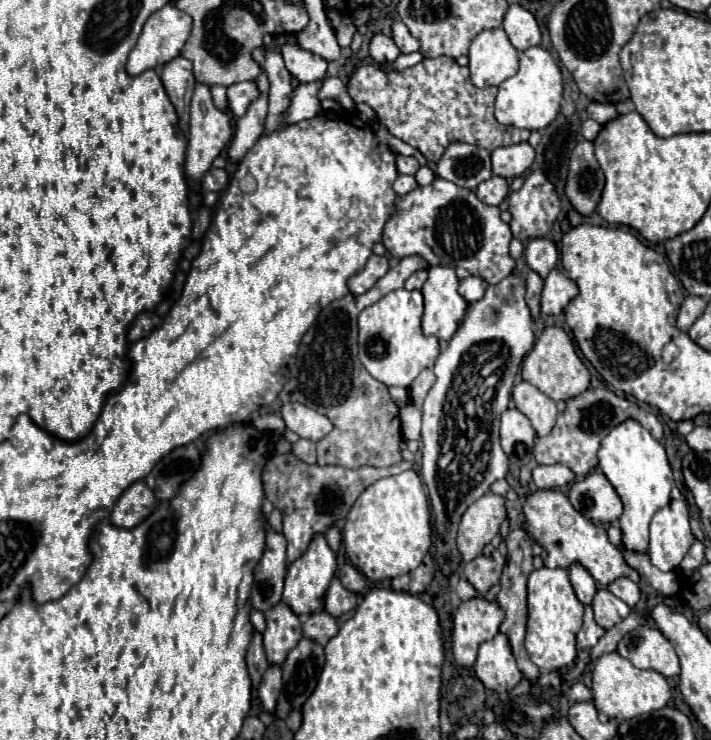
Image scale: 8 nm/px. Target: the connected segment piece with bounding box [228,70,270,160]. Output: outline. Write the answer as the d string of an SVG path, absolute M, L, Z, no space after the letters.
M262 70L254 78L254 84L258 86L260 96L252 102L250 110L236 122L234 140L228 148L228 158L232 158L232 160L240 160L256 144L256 140L264 132L264 118L268 112L268 88L270 88L268 74Z

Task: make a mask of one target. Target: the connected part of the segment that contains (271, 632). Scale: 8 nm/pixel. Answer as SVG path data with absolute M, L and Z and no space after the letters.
M280 602L264 612L266 630L264 630L264 648L268 662L282 664L286 654L298 644L302 638L302 626L298 616L290 610L288 604Z

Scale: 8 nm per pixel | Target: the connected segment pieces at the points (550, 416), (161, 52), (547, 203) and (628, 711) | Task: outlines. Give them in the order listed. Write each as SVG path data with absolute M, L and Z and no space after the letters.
M518 382L512 390L512 400L516 408L528 416L538 436L548 436L556 424L556 402L534 388L530 382Z
M166 4L164 8L154 12L146 20L140 38L138 38L136 46L132 48L132 52L128 56L128 64L126 64L128 74L138 76L138 74L142 74L146 70L160 70L164 64L174 60L180 54L182 46L186 44L186 40L190 36L190 28L192 28L192 18L186 12L178 10L174 4Z
M540 170L532 172L518 192L508 194L508 204L512 214L510 230L520 242L546 236L560 212L558 194Z
M610 652L598 658L592 672L592 694L596 710L618 722L636 718L650 710L660 710L668 704L672 696L670 686L662 674L658 674L656 670L640 670L632 666L626 658L622 658L618 652Z

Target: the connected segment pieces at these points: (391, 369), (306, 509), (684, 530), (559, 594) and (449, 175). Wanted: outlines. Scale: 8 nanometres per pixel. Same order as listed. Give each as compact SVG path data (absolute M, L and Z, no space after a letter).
M398 288L388 292L376 304L364 308L358 316L360 326L360 362L368 370L370 376L380 380L386 386L404 386L408 388L412 380L424 370L432 368L440 346L434 336L424 336L420 330L422 318L422 292Z
M292 454L272 456L262 470L262 486L266 498L280 508L284 516L284 536L288 540L288 562L294 562L306 552L306 546L314 532L324 532L332 522L346 518L350 506L356 498L376 480L392 474L400 474L408 470L412 464L402 460L390 468L372 468L362 466L356 470L348 470L342 466L318 466L318 464L304 464Z
M684 499L672 500L666 508L658 510L650 522L650 550L648 556L652 560L652 564L664 572L674 570L680 566L682 558L686 556L690 544L692 544L694 536L690 530L690 522L688 522L688 506Z
M542 566L540 570L534 570L528 578L528 624L526 624L526 652L530 660L546 672L556 672L556 670L566 670L574 666L576 660L576 632L582 628L582 614L584 606L578 602L572 584L568 580L568 570L556 568L550 570Z
M450 142L436 162L436 174L456 186L476 190L480 182L492 176L490 152L466 142Z

